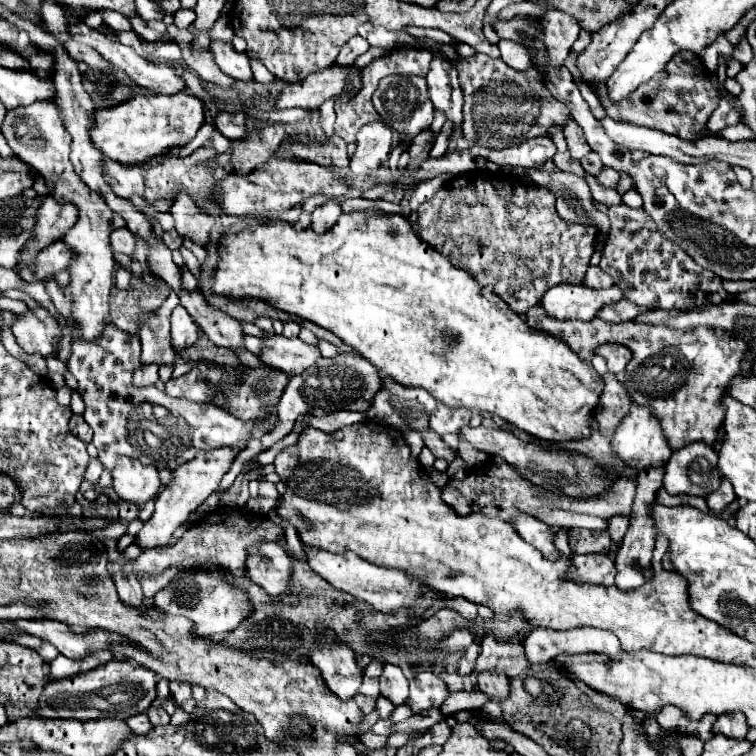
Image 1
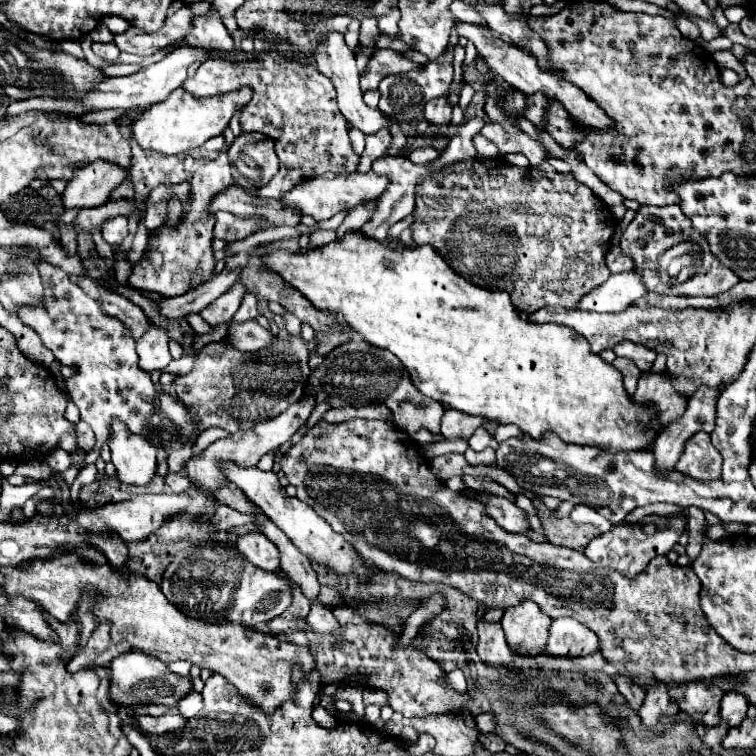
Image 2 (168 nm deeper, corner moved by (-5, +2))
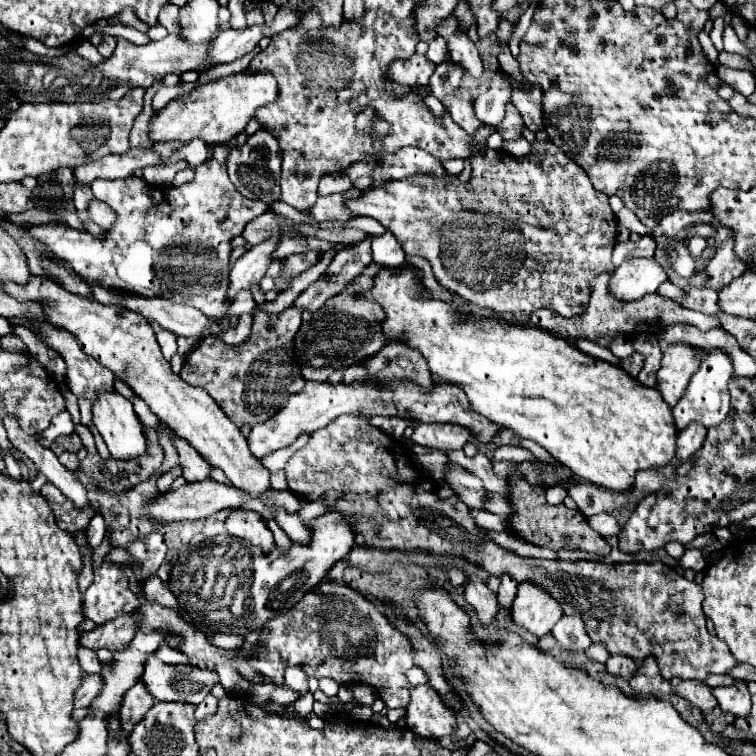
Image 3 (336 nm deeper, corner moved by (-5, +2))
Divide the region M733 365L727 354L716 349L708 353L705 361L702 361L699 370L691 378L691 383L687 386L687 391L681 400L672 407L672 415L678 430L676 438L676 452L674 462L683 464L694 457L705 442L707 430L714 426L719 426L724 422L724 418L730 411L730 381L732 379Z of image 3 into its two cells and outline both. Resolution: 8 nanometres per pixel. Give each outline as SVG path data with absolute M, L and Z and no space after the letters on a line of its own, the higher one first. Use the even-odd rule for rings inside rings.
M716 349L708 353L705 361L702 361L699 370L691 378L691 383L687 386L687 391L683 394L681 400L672 407L672 415L675 426L678 431L682 431L691 422L705 426L709 429L719 426L724 422L724 418L730 411L730 381L732 379L733 365L727 354Z
M691 422L691 425L686 426L682 431L678 431L674 456L676 464L690 461L690 458L694 457L702 449L705 437L707 437L707 430L705 426L697 422Z

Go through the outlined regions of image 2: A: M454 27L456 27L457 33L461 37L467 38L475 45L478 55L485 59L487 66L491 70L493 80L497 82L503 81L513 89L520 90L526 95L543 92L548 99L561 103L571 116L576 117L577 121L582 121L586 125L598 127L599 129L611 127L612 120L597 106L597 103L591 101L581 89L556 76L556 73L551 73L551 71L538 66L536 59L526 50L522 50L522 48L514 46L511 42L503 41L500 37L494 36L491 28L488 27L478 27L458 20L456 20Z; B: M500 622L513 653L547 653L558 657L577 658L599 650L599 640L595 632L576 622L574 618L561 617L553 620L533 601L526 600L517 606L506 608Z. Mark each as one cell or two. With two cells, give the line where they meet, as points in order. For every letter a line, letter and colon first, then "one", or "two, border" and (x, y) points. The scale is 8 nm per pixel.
A: one
B: two, border (553, 620), (547, 631), (544, 652)

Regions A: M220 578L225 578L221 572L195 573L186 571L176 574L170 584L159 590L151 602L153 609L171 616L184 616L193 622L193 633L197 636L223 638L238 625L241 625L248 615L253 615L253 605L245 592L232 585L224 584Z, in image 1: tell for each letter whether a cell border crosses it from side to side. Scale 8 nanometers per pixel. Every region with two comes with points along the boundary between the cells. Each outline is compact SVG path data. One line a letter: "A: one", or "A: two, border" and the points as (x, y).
A: one

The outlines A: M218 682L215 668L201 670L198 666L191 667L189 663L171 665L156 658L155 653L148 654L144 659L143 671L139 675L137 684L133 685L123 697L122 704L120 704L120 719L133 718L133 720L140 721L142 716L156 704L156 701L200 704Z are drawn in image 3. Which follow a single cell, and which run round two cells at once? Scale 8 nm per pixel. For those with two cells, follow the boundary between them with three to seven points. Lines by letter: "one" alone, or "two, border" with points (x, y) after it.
A: two, border (138, 682), (146, 691), (156, 700)

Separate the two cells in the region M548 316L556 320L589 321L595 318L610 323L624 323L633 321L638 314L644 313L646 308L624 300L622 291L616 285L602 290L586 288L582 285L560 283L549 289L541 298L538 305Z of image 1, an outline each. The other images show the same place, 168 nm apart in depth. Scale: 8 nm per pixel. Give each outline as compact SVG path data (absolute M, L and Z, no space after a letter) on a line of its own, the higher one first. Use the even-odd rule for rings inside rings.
M560 283L542 296L538 307L556 320L589 321L606 304L617 303L619 300L623 300L623 295L616 285L598 290Z
M619 300L617 303L606 304L597 313L595 318L610 323L624 323L633 321L638 314L644 313L646 308L640 307L637 304L629 302L629 300Z

